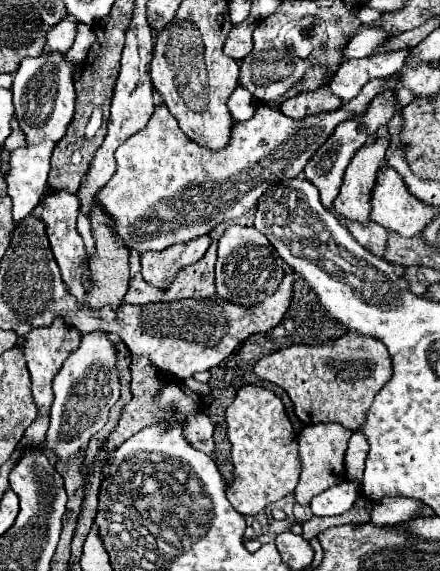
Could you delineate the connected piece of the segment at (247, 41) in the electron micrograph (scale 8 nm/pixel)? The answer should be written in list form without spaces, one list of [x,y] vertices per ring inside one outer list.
[[[249,16],[245,22],[233,26],[233,30],[231,30],[231,34],[229,34],[227,42],[225,42],[225,50],[223,52],[227,56],[235,58],[235,60],[243,60],[253,50],[253,38],[251,38],[251,34],[253,34],[253,30],[255,30],[257,24],[259,22],[253,16]]]

